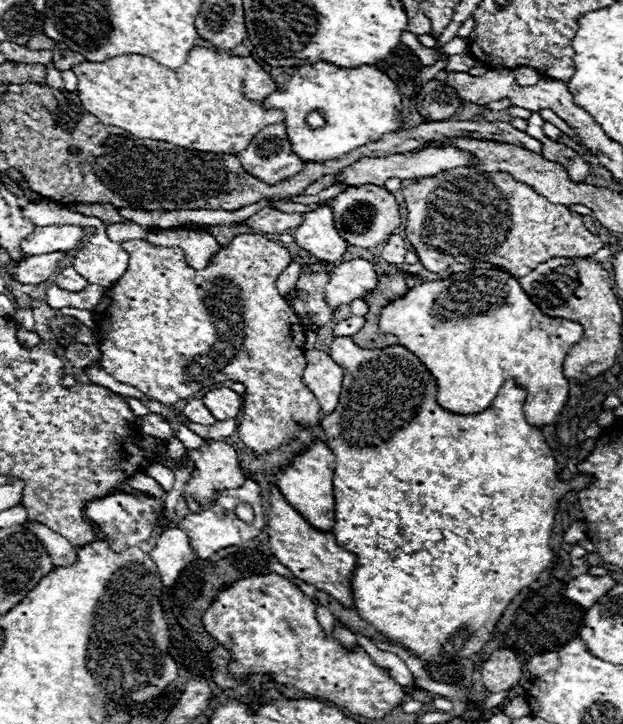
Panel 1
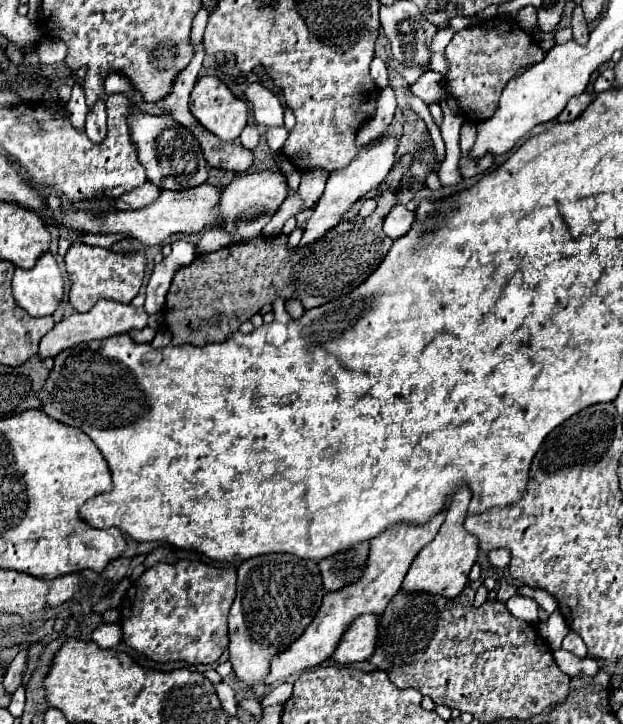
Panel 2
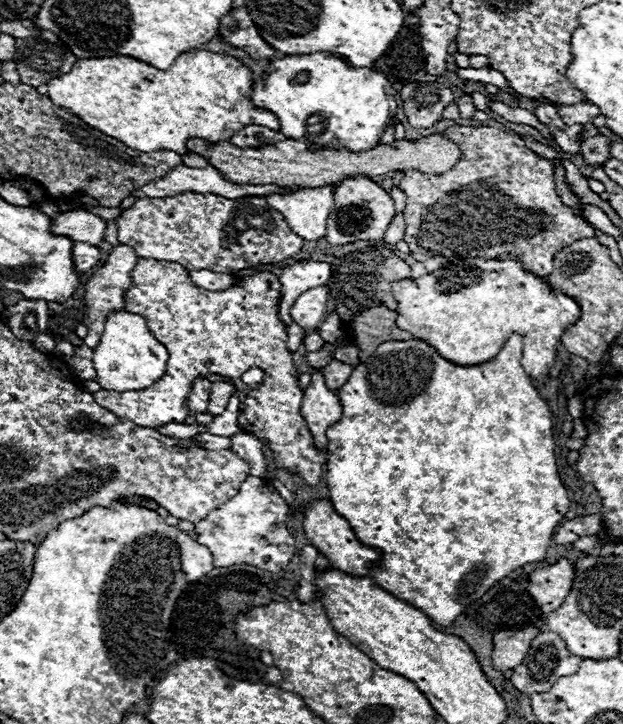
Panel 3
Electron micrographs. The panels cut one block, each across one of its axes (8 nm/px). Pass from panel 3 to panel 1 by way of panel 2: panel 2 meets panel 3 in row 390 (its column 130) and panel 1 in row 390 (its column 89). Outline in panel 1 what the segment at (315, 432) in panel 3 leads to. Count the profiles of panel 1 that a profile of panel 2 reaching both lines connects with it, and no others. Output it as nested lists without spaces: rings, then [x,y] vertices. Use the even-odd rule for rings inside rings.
[[[306,350],[306,372],[304,382],[314,392],[324,414],[332,412],[342,392],[342,368],[322,350]]]

